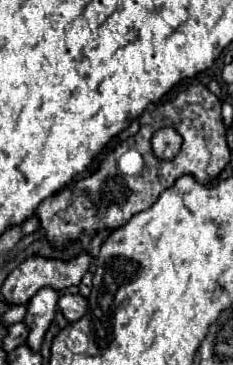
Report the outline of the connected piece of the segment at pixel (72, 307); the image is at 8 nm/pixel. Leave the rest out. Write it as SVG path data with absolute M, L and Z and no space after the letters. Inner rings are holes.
M63 293L59 299L59 307L61 313L65 315L67 321L77 321L83 317L85 309L87 309L87 299L83 295L71 295L71 293Z

